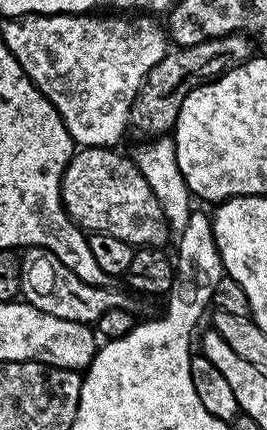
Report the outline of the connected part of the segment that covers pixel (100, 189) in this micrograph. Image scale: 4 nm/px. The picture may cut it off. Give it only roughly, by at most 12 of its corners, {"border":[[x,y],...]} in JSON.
{"border":[[80,147],[63,209],[88,233],[163,248],[166,215],[130,155]]}

